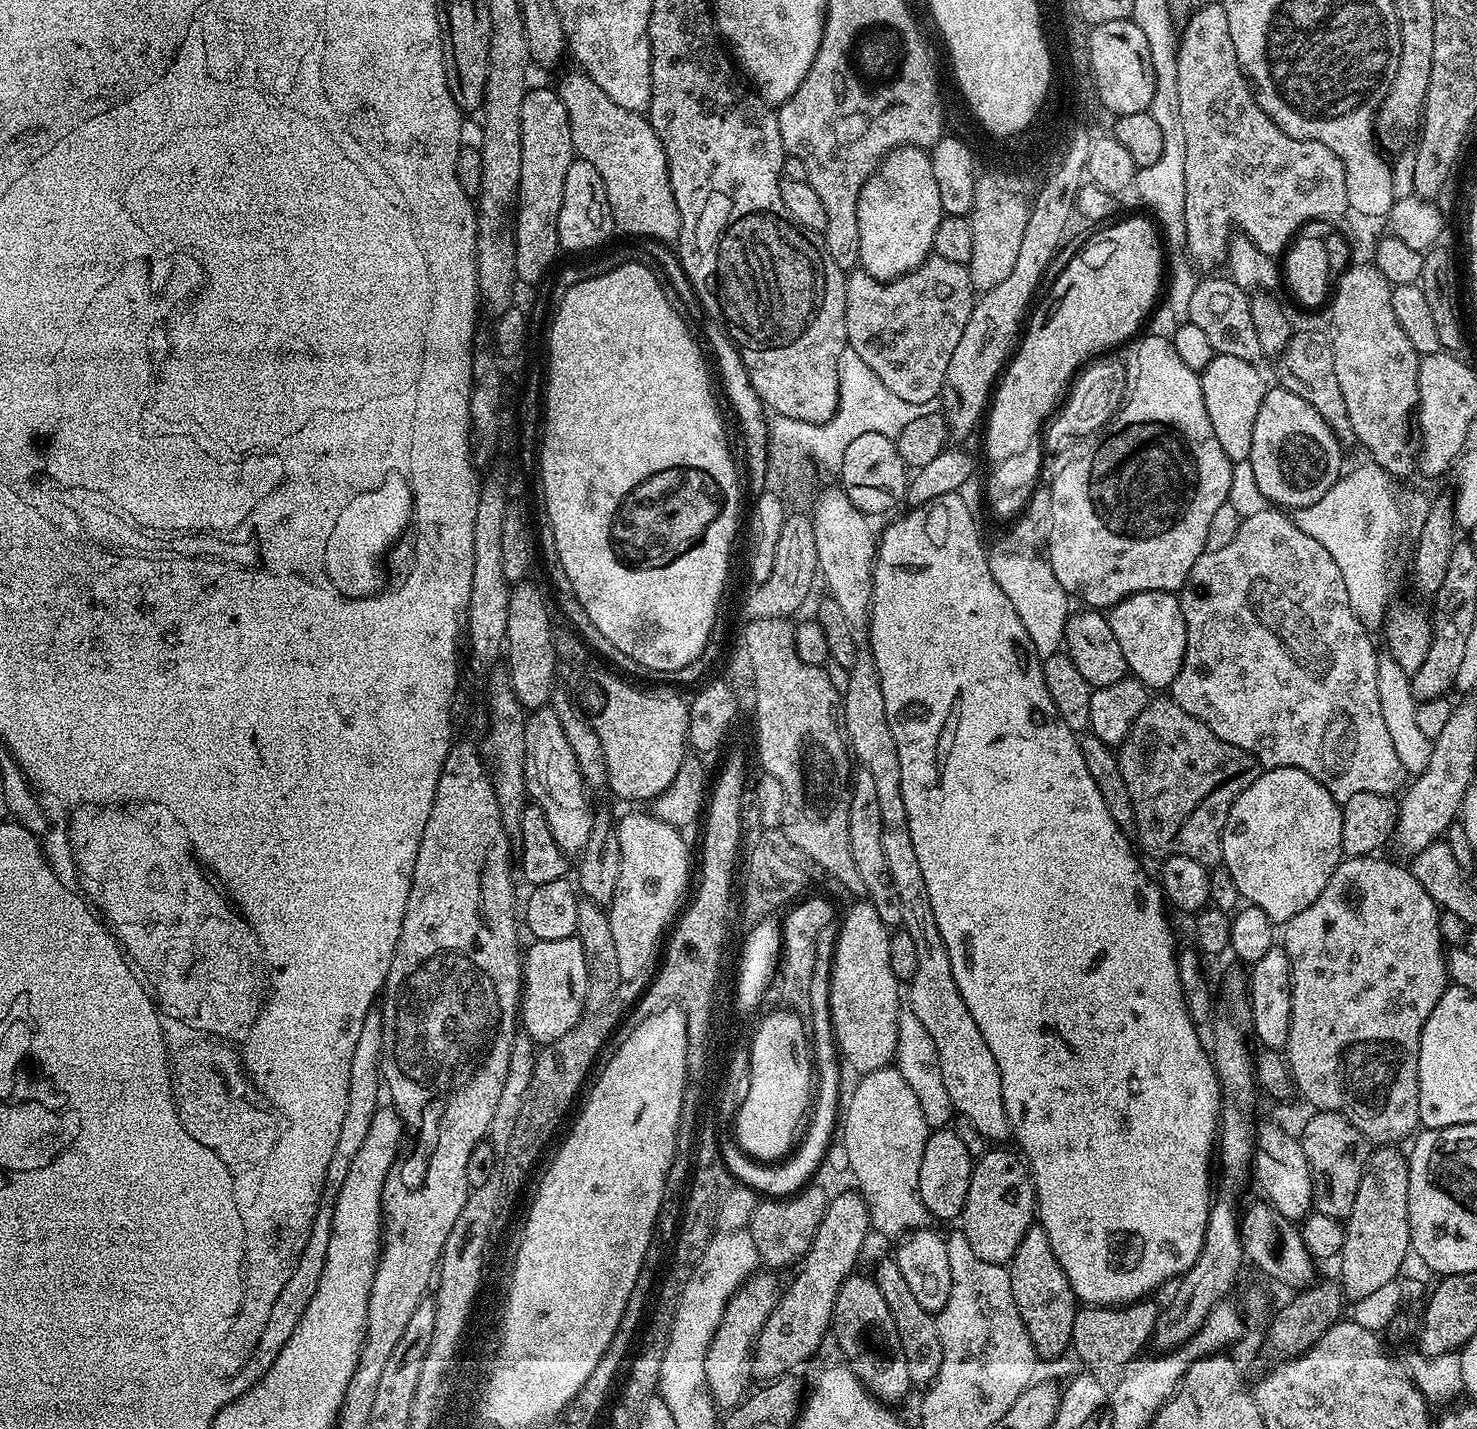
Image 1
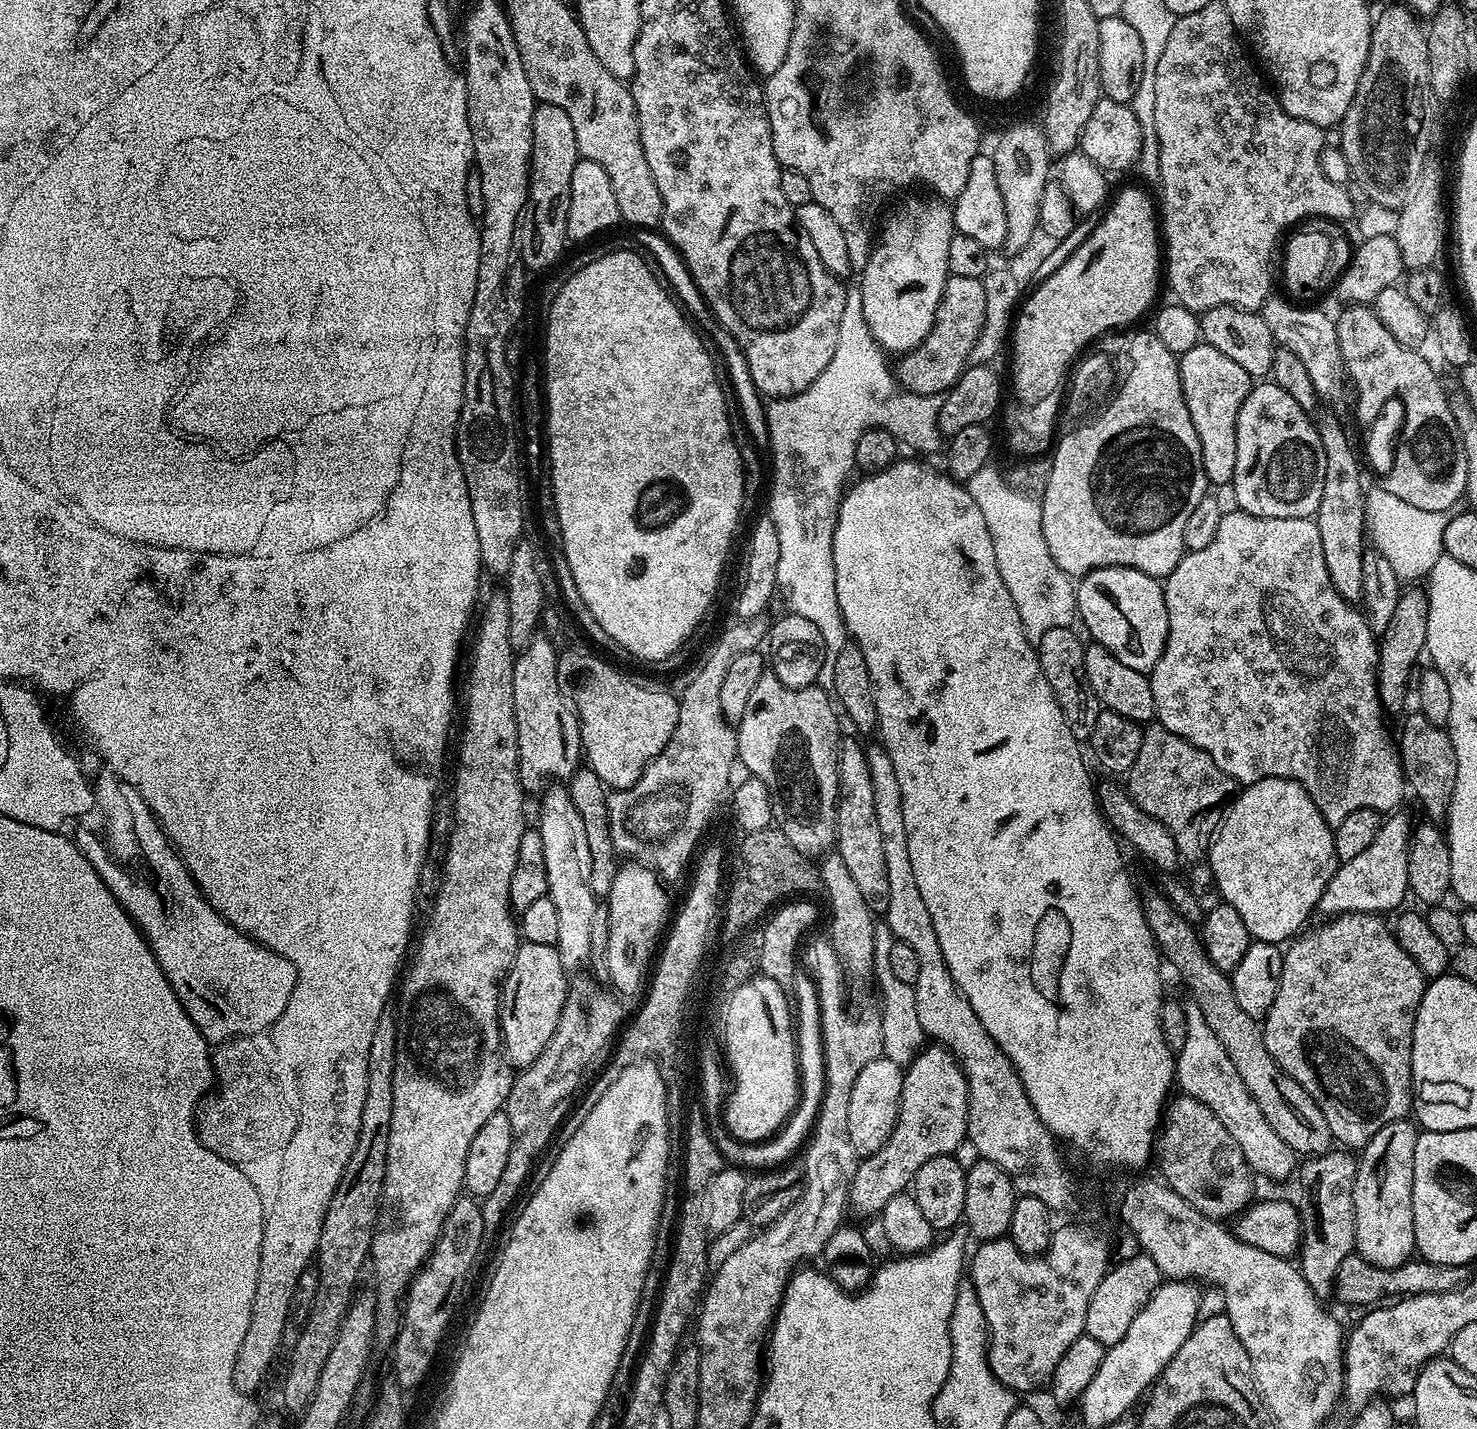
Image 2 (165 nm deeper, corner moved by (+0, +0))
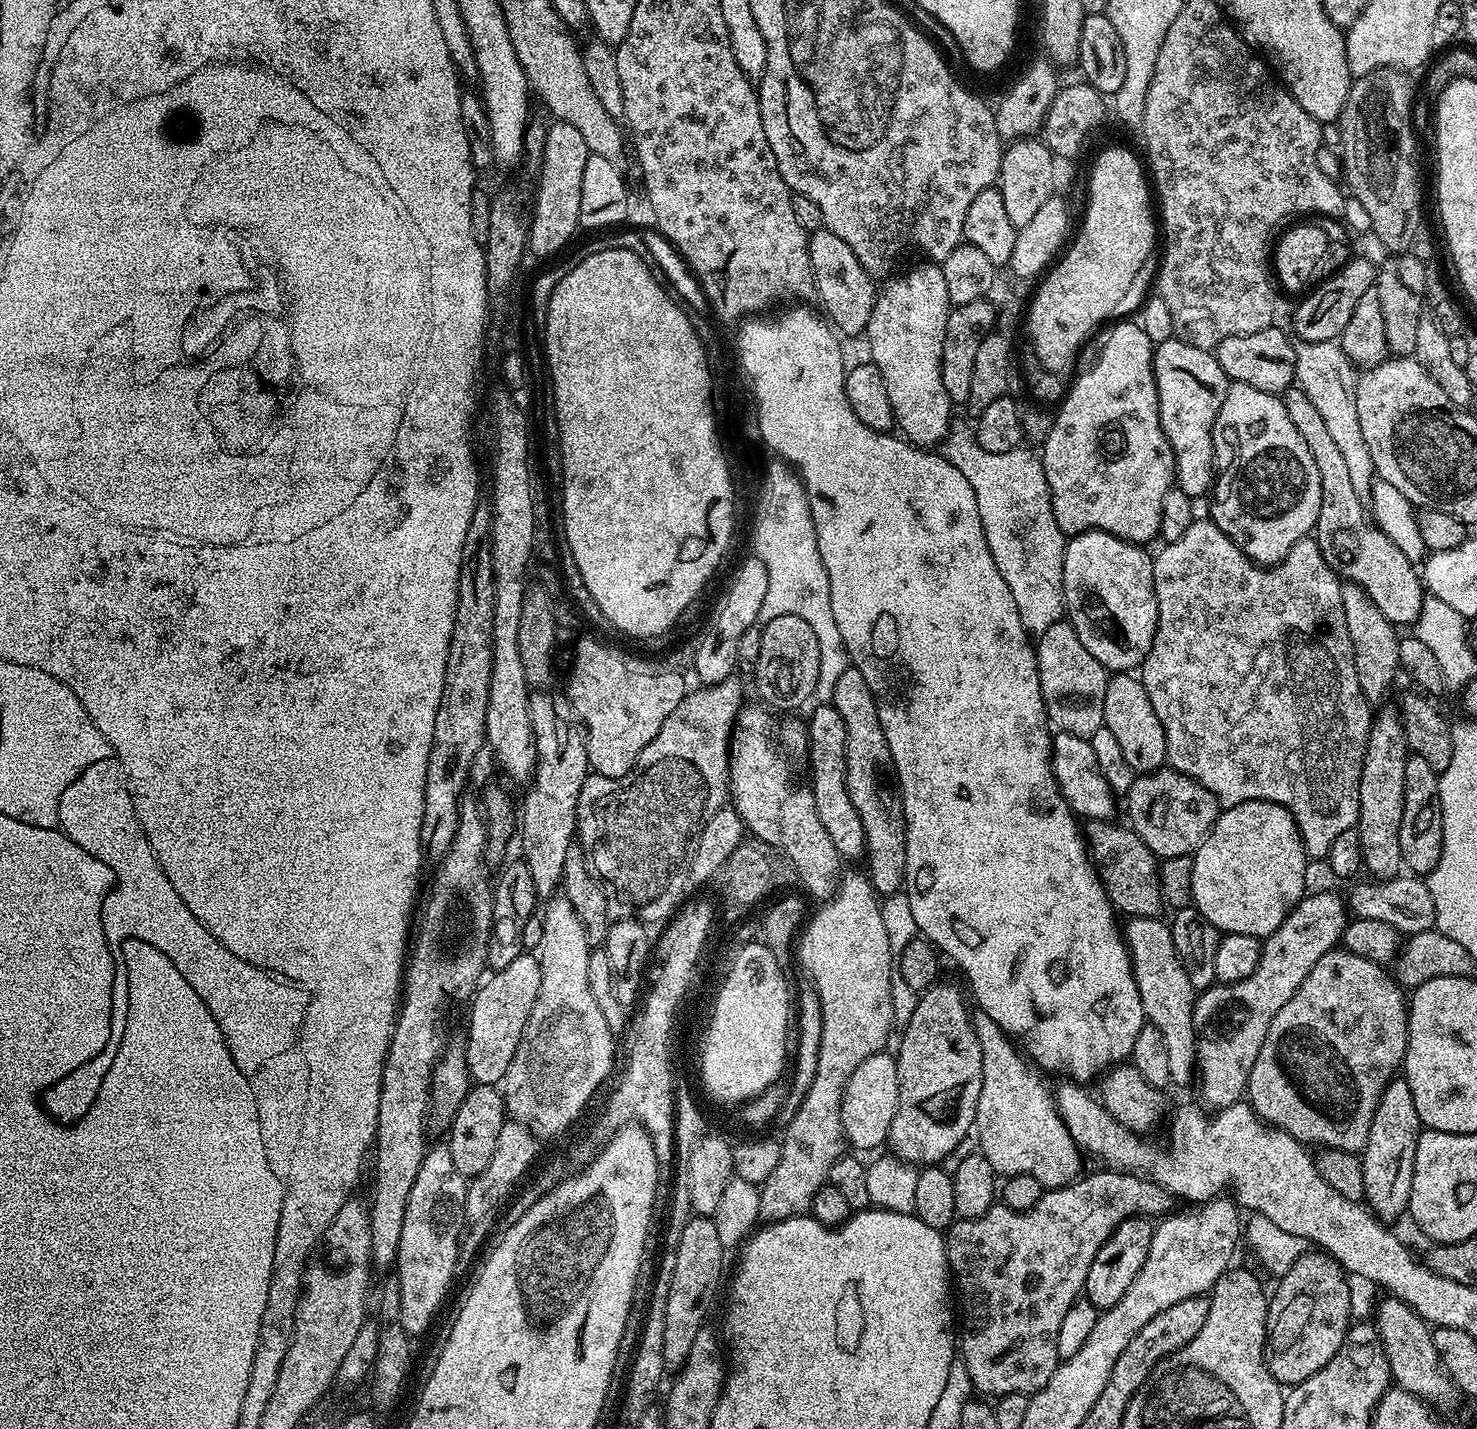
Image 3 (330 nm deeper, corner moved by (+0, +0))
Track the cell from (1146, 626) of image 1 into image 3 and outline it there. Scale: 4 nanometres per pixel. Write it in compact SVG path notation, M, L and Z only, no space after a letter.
M1079 532L1064 546L1062 586L1067 623L1074 626L1082 646L1112 674L1139 669L1148 656L1158 626L1154 594L1153 553L1112 534Z

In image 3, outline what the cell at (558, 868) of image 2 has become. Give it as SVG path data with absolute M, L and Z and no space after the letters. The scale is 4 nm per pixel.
M556 894L551 900L547 901L542 908L542 940L538 949L538 959L540 969L542 970L542 986L538 986L538 998L530 1010L530 1018L522 1030L522 1038L518 1042L518 1050L514 1050L514 1058L510 1062L510 1070L506 1070L502 1081L502 1091L504 1094L504 1106L509 1117L517 1116L519 1123L528 1127L533 1136L543 1138L543 1136L556 1136L559 1132L564 1132L580 1115L584 1112L584 1107L592 1100L592 1095L600 1088L600 1083L607 1078L612 1072L612 1055L615 1054L616 1048L612 1045L614 1033L610 1026L606 1026L606 1018L602 1018L602 1010L598 1010L598 1002L594 1002L594 994L590 994L590 982L586 979L586 966L593 949L587 942L586 930L582 922L575 913L570 902L563 894Z

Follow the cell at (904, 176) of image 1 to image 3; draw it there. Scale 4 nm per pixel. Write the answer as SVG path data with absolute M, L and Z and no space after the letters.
M923 262L909 270L905 276L889 279L876 293L874 310L866 329L871 363L878 366L882 382L886 382L886 398L890 398L895 427L917 448L932 450L947 437L954 423L954 405L946 386L942 386L942 346L946 342L946 326L950 305L946 294L944 269L936 262Z

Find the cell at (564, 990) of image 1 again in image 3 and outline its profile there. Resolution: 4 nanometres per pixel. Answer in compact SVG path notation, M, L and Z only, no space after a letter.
M521 954L506 969L493 971L477 987L468 1012L468 1044L463 1047L468 1073L476 1084L499 1085L506 1070L510 1070L514 1050L518 1050L522 1030L538 998L538 986L542 986L539 959L532 954Z

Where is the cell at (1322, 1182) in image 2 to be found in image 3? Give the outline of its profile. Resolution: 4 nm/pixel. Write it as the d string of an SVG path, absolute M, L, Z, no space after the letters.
M1311 1250L1304 1253L1304 1255L1298 1257L1293 1262L1293 1265L1286 1270L1284 1276L1279 1277L1275 1281L1276 1293L1271 1293L1268 1302L1268 1327L1266 1329L1266 1363L1270 1374L1277 1380L1282 1386L1291 1386L1293 1384L1301 1384L1306 1378L1310 1378L1310 1374L1318 1374L1318 1370L1322 1370L1326 1366L1326 1362L1330 1362L1330 1358L1334 1358L1334 1354L1338 1354L1338 1350L1342 1346L1342 1342L1346 1338L1350 1327L1350 1321L1353 1319L1350 1304L1350 1286L1348 1285L1348 1277L1340 1263L1335 1260L1334 1257L1328 1255L1323 1250Z

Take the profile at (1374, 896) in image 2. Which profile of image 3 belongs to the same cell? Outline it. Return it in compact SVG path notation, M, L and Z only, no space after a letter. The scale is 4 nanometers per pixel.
M1332 892L1305 895L1304 899L1298 902L1298 906L1294 906L1294 910L1283 920L1278 930L1263 939L1258 966L1254 974L1250 974L1250 978L1242 978L1233 984L1217 982L1197 995L1192 1025L1196 1031L1198 1084L1200 1080L1200 1096L1212 1110L1235 1104L1245 1095L1254 1058L1258 1058L1258 1050L1262 1050L1262 1042L1266 1042L1266 1030L1270 1030L1274 1014L1278 1014L1278 1010L1282 1010L1282 1006L1286 1006L1286 1002L1294 998L1294 990L1298 990L1298 986L1306 982L1306 974L1314 970L1314 962L1318 962L1322 954L1332 951L1341 943L1341 936L1349 921L1350 913L1341 897L1339 900Z

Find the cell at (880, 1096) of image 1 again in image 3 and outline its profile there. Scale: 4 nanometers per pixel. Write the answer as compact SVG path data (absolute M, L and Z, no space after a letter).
M887 1051L874 1054L850 1074L850 1082L846 1082L846 1090L842 1094L842 1130L845 1141L852 1144L861 1153L871 1148L887 1145L890 1134L890 1122L894 1122L894 1114L898 1110L898 1070L896 1057Z

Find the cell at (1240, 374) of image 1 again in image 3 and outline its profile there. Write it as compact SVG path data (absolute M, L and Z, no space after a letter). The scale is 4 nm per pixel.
M1179 338L1155 345L1152 353L1152 369L1158 390L1158 414L1162 431L1174 450L1176 459L1175 487L1193 498L1208 496L1214 483L1216 455L1212 431L1214 418L1226 398L1228 375L1207 348L1199 348Z

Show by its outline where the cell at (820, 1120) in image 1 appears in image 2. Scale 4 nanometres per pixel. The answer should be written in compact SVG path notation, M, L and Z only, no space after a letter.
M797 971L794 978L794 990L790 994L794 999L796 1067L800 1078L796 1107L792 1115L785 1120L782 1134L770 1136L767 1140L759 1142L731 1142L732 1144L724 1142L720 1144L720 1153L724 1155L725 1161L736 1166L743 1166L748 1170L768 1170L773 1166L783 1165L791 1157L788 1155L807 1141L812 1128L816 1125L816 1116L820 1113L820 1103L824 1097L826 1066L824 1065L824 1039L820 1025L820 999L816 984L807 971Z

